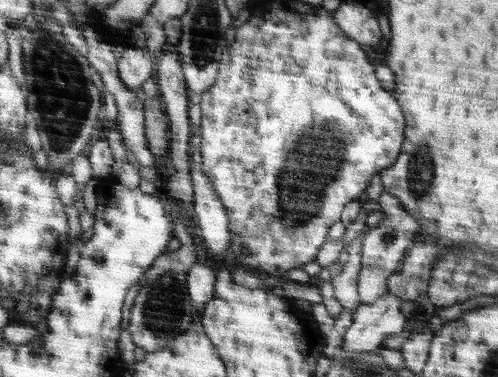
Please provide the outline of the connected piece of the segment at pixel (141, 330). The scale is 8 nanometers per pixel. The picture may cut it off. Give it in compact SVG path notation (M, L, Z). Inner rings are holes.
M178 219L178 238L184 242L182 250L165 253L145 276L145 281L133 308L130 332L135 344L150 354L166 349L170 342L188 332L194 322L194 311L189 289L190 272L195 266L196 246L184 230L184 220Z

